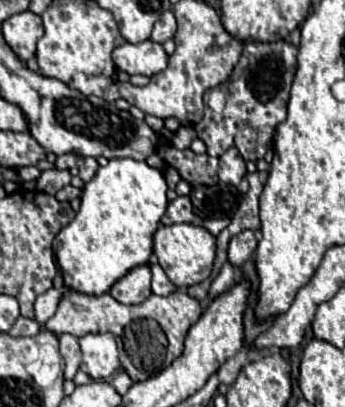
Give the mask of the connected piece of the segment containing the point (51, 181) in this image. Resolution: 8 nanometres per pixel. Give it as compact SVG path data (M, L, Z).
M45 170L37 180L37 190L45 194L55 194L69 182L71 182L71 174L67 170Z

